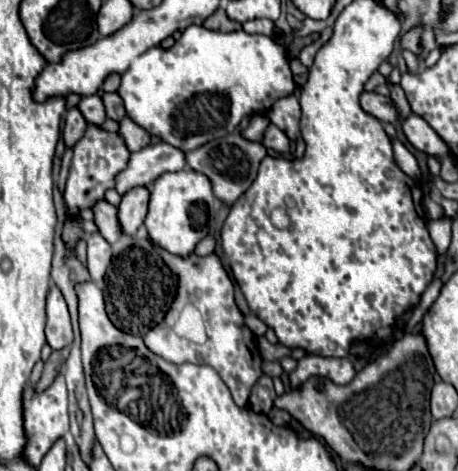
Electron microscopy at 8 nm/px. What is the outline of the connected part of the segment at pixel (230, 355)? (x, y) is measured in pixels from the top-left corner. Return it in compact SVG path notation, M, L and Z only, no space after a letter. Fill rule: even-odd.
M156 247L160 257L164 259L164 263L168 265L168 269L178 277L178 289L176 289L176 297L174 303L170 307L170 311L166 313L166 317L162 319L162 323L158 323L156 327L152 327L146 335L144 335L144 343L146 347L160 355L162 359L170 361L170 363L194 363L194 365L210 365L218 371L218 375L222 377L222 381L228 385L232 399L238 407L246 407L248 405L248 397L252 391L252 385L258 381L258 377L262 375L262 361L260 355L254 347L254 335L252 331L244 325L244 317L240 313L240 309L236 307L234 301L234 283L228 277L220 257L216 253L200 257L196 253L190 253L188 257L180 257L180 255L172 255L162 247ZM186 305L194 305L204 323L206 323L206 343L198 345L194 341L188 341L186 337L180 337L174 331L176 321L180 319L180 313Z

